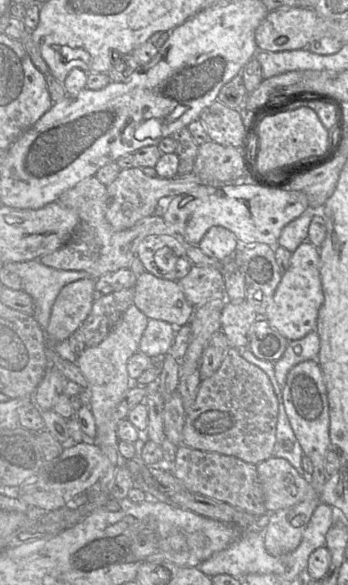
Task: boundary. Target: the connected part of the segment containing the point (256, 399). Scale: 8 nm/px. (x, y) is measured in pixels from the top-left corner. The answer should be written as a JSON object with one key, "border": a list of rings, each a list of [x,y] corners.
{"border":[[[231,347],[218,370],[200,383],[196,400],[185,418],[182,445],[235,456],[258,465],[273,456],[277,420],[278,400],[269,377],[261,368],[245,360],[237,348]]]}

